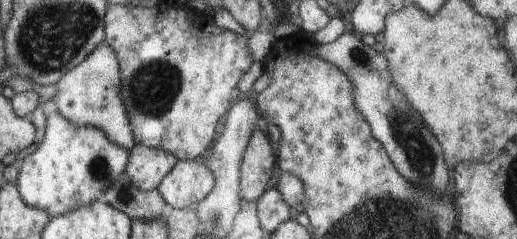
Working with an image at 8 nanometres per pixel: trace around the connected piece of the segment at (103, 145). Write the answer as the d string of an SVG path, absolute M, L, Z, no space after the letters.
M49 107L45 136L36 151L24 159L16 184L20 196L32 208L43 208L49 217L56 218L76 208L100 202L104 192L129 162L130 153L126 148L108 140L100 128L72 124L67 117Z

